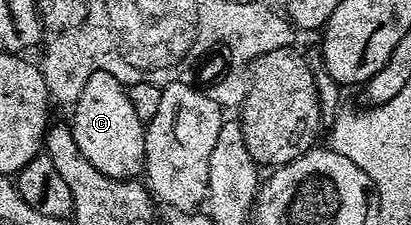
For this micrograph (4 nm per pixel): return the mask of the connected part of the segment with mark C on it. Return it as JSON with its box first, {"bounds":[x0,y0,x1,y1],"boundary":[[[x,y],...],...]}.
{"bounds":[71,71,146,180],"boundary":[[[103,71],[94,72],[87,84],[83,84],[83,92],[71,113],[75,144],[79,144],[79,152],[87,156],[96,170],[109,178],[126,180],[136,179],[142,173],[145,165],[146,127],[135,114],[128,89],[115,76]]]}

